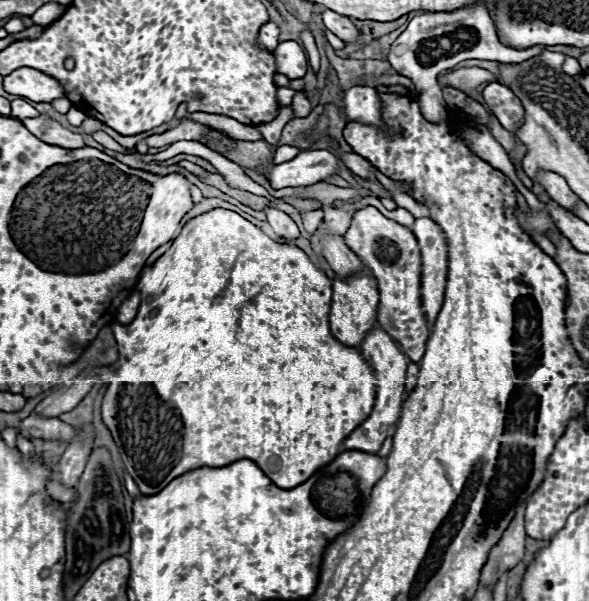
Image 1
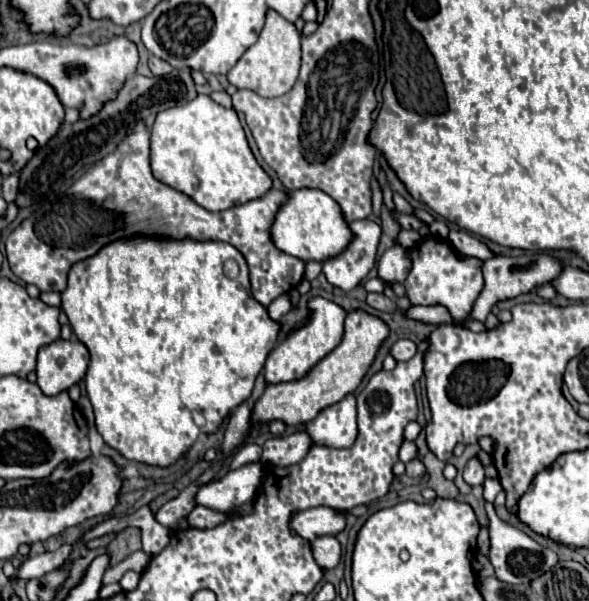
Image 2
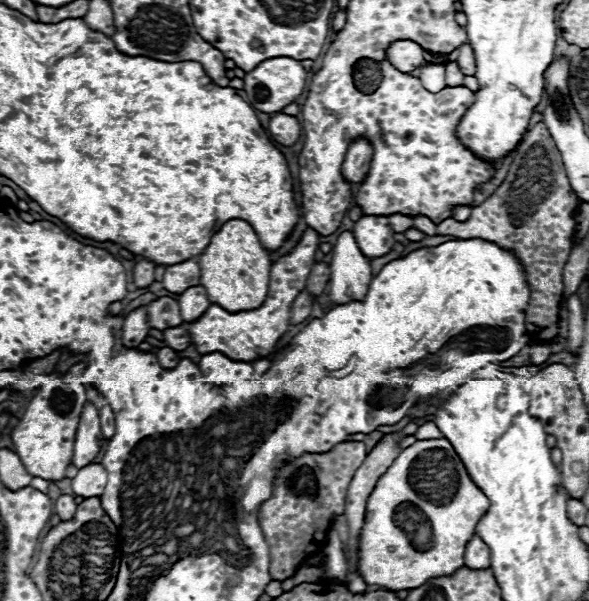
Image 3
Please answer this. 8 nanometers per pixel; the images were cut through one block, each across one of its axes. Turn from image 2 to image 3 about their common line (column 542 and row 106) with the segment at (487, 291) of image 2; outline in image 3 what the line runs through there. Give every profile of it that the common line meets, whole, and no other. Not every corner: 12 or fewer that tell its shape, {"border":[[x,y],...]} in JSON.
{"border":[[288,56],[246,72],[252,108],[280,112],[306,88],[304,66]]}

